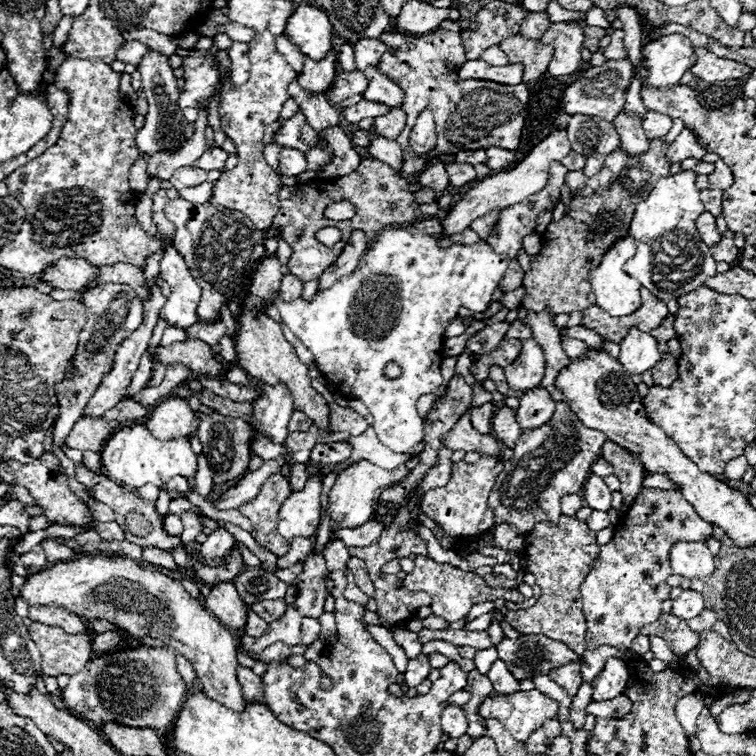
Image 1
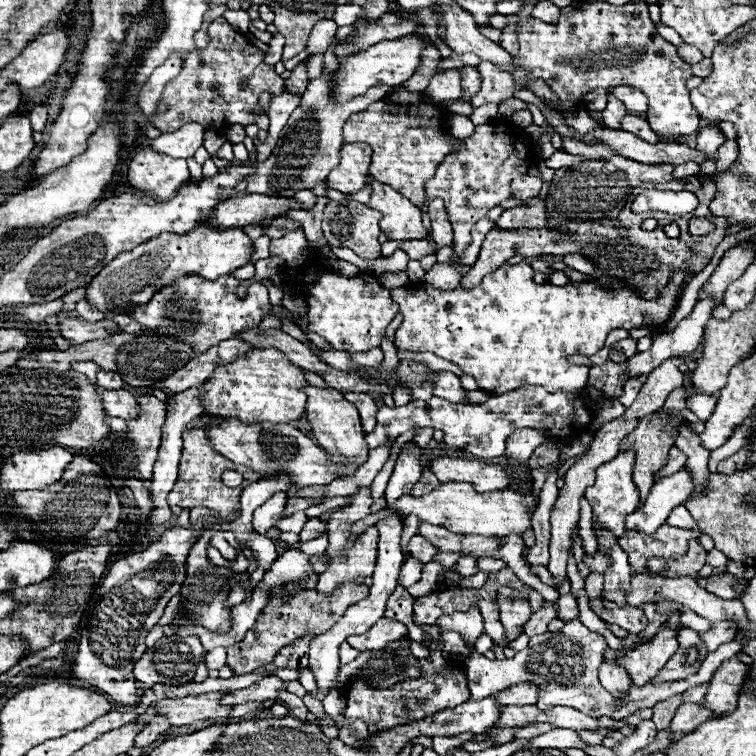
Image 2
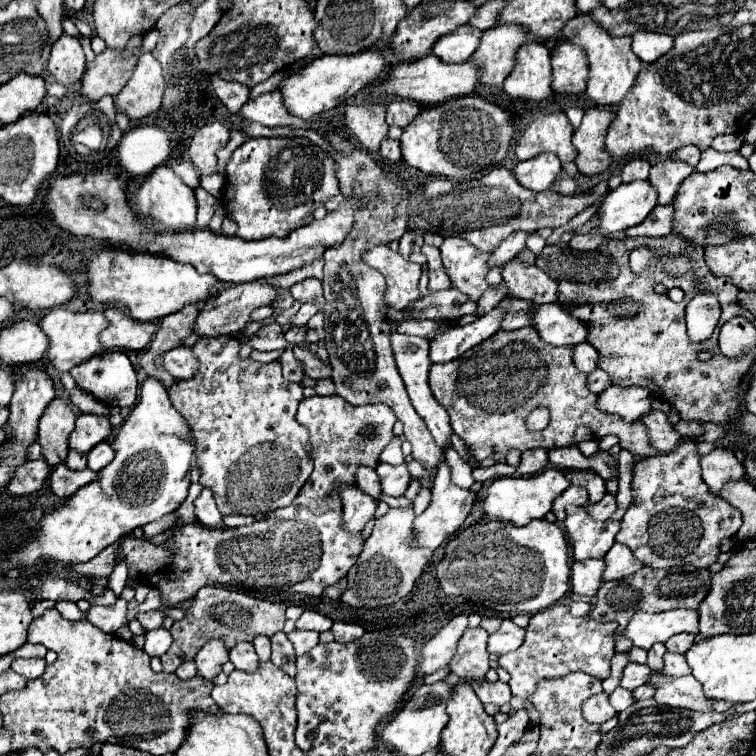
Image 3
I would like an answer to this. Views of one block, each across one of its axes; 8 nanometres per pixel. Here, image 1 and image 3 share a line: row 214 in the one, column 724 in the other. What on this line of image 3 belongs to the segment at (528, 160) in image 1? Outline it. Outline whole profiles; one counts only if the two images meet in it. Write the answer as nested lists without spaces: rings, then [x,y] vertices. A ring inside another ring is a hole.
[[[720,446],[714,448],[710,454],[702,456],[700,466],[702,466],[702,478],[714,494],[720,494],[724,482],[740,480],[746,474],[744,466],[736,460],[734,452]]]

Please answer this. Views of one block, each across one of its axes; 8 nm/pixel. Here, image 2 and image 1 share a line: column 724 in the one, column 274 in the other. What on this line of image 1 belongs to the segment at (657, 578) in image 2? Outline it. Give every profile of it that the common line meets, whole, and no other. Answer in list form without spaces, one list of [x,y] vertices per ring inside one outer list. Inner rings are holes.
[[[276,598],[276,600],[264,600],[264,602],[256,602],[250,606],[250,610],[254,614],[258,614],[262,620],[266,620],[268,624],[278,620],[284,612],[286,612],[286,602],[284,598]]]

